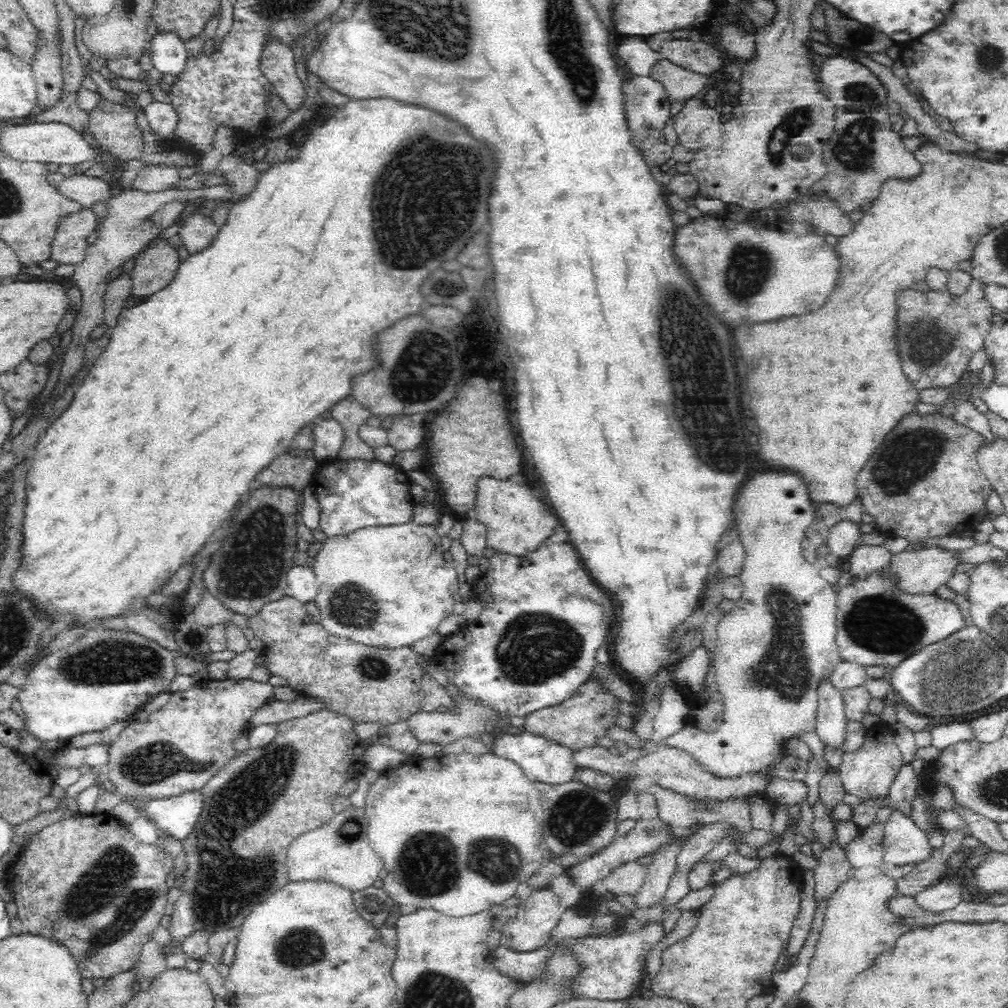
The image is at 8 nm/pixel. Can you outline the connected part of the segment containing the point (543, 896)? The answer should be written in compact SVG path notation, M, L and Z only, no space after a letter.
M550 887L535 889L531 895L518 907L518 912L501 929L501 946L514 950L515 952L533 952L542 946L551 943L551 933L560 922L561 917L567 909L560 904L560 898Z

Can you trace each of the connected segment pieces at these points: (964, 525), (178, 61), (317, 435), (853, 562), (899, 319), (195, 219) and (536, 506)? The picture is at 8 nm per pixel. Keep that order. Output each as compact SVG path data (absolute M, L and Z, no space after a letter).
M912 409L907 412L899 421L892 431L887 434L882 446L878 448L878 452L872 454L872 458L868 460L868 464L862 468L862 472L858 474L856 480L857 498L862 503L863 513L872 516L876 524L876 530L879 530L885 536L903 537L910 543L916 543L919 540L927 539L928 537L939 537L944 535L952 535L962 533L969 528L975 527L976 524L982 522L986 517L989 517L986 503L991 495L993 488L990 481L982 473L978 465L979 451L987 444L984 441L982 434L967 428L963 424L958 423L953 415L944 415L940 411L935 411L930 414L920 414L918 410Z
M157 33L148 43L153 67L161 74L178 78L190 56L184 43L174 33Z
M316 418L311 422L310 428L313 431L315 446L314 457L318 462L332 460L339 456L338 448L342 444L341 424L335 418Z
M859 544L850 553L849 574L854 577L866 577L874 570L888 568L891 564L892 552L886 546L870 546L867 544Z
M973 279L972 282L970 282L968 290L960 295L952 295L952 293L948 290L934 291L934 289L930 288L924 292L924 290L916 290L914 285L902 287L896 291L896 294L894 294L896 298L896 302L894 303L898 306L898 312L896 312L896 332L894 332L894 342L896 342L895 349L896 352L898 352L901 369L908 377L908 380L919 391L932 387L951 387L955 383L958 383L958 380L960 380L960 378L964 375L968 361L972 358L972 355L983 348L984 335L989 329L989 316L991 315L993 306L984 298L980 284L980 281Z
M196 211L182 220L179 236L188 252L192 254L206 248L214 241L218 232L218 225L214 223L212 217Z
M480 478L476 486L478 490L472 516L485 525L487 530L485 543L488 548L526 557L552 534L556 518L548 514L544 504L526 486L494 478Z

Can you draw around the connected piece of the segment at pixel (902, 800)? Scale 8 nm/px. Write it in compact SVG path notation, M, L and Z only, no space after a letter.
M902 765L900 772L896 774L888 790L888 796L890 803L895 807L896 810L900 810L906 815L910 815L912 811L912 800L916 795L916 788L918 787L918 777L920 775L916 773L913 766Z

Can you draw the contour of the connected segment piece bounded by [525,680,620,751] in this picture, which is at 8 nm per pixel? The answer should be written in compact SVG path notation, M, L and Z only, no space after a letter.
M587 680L568 700L563 700L562 704L541 708L528 714L525 718L525 728L528 732L562 743L572 751L593 747L601 742L605 743L608 730L616 726L617 717L620 715L616 708L618 700L615 696L608 694L605 688Z

